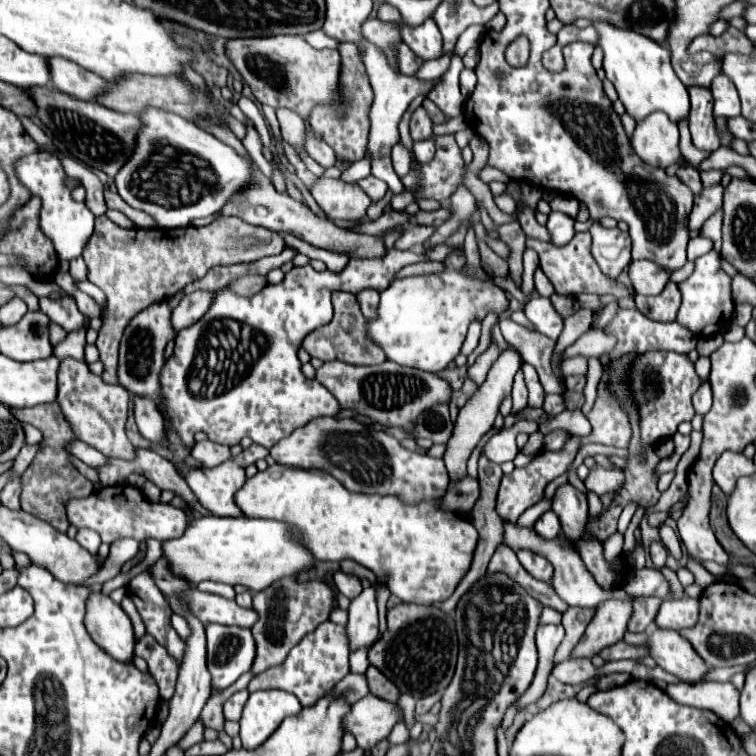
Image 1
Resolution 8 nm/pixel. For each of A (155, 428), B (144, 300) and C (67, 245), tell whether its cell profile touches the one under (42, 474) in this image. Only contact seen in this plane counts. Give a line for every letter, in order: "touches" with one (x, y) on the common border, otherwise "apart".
A: apart
B: apart
C: apart

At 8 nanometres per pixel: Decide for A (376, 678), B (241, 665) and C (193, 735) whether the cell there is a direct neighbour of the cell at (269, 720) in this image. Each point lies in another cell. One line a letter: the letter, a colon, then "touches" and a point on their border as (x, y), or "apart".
A: apart
B: apart
C: apart

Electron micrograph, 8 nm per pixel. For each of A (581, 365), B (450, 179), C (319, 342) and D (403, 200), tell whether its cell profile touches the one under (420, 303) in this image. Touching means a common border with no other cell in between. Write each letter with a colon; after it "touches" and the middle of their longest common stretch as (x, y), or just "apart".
A: apart
B: apart
C: touches (375, 341)
D: apart

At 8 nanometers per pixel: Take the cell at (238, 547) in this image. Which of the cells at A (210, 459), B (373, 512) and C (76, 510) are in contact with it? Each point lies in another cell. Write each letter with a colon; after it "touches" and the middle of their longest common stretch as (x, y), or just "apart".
A: apart
B: touches (285, 525)
C: touches (175, 537)

